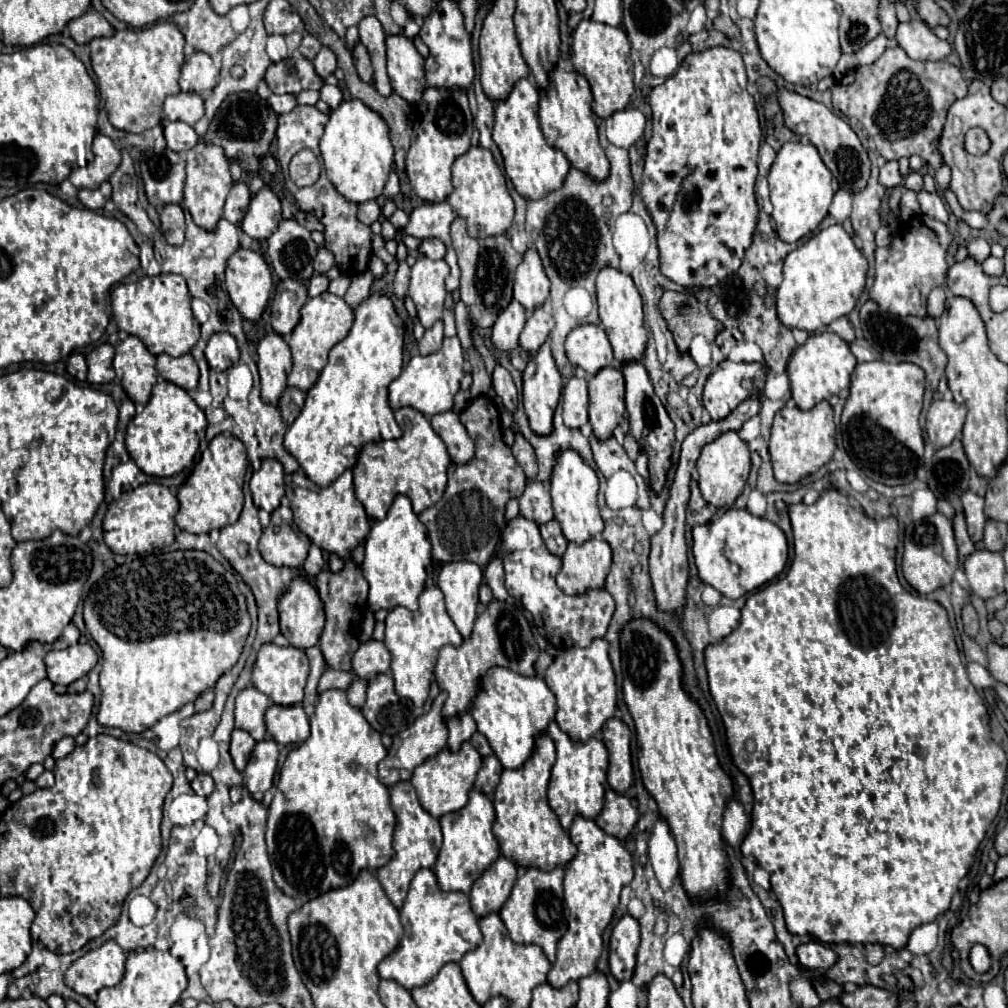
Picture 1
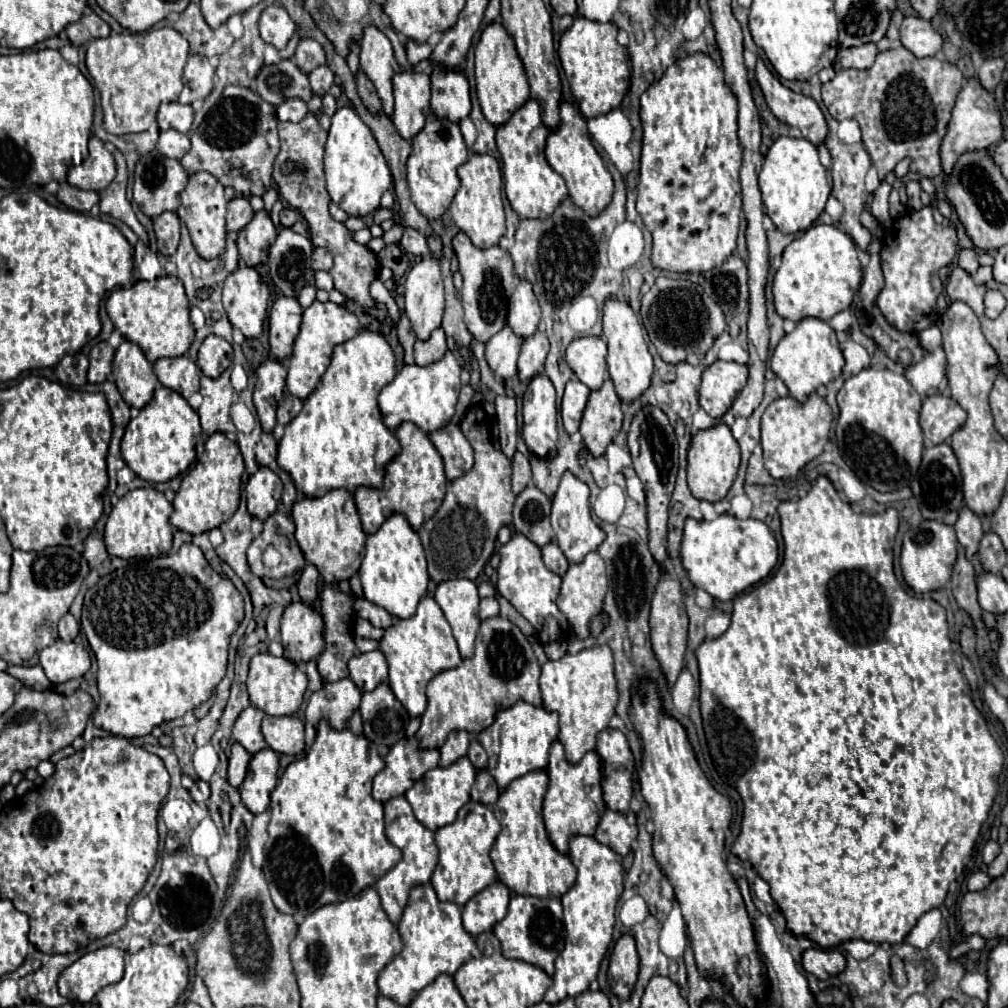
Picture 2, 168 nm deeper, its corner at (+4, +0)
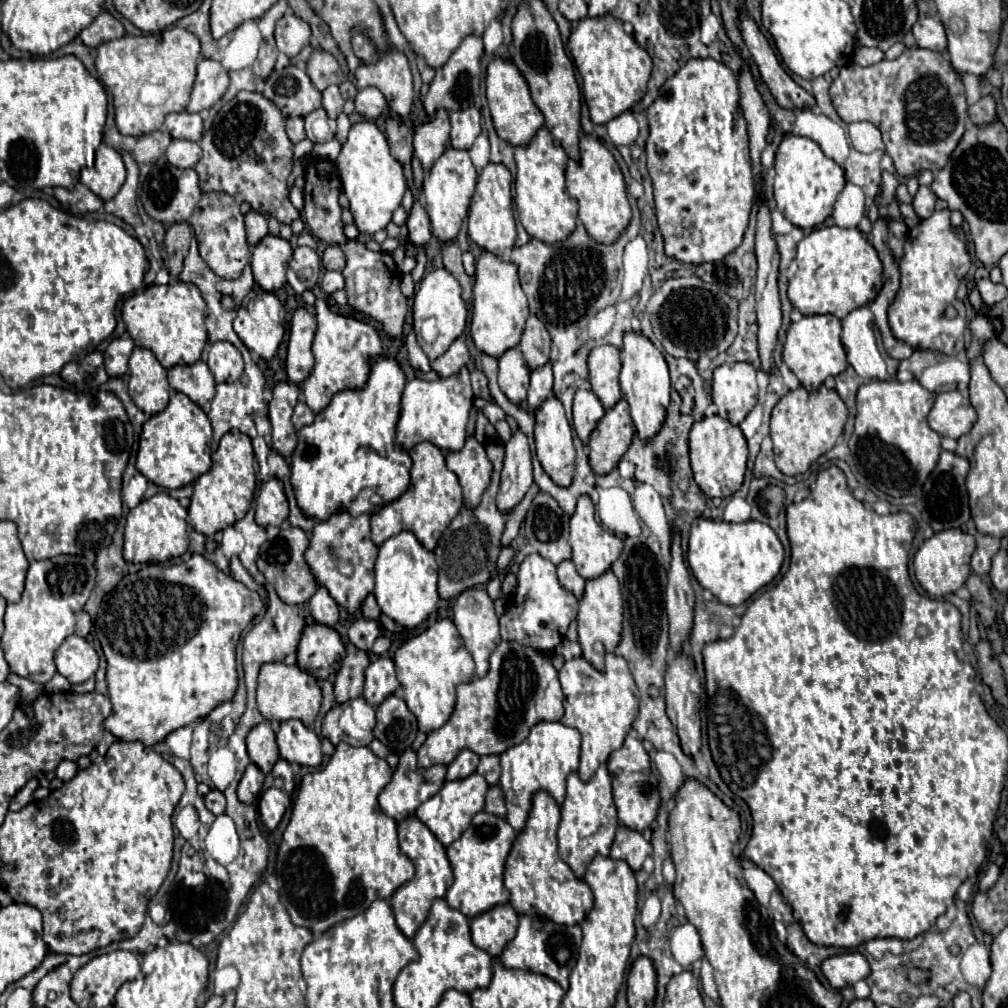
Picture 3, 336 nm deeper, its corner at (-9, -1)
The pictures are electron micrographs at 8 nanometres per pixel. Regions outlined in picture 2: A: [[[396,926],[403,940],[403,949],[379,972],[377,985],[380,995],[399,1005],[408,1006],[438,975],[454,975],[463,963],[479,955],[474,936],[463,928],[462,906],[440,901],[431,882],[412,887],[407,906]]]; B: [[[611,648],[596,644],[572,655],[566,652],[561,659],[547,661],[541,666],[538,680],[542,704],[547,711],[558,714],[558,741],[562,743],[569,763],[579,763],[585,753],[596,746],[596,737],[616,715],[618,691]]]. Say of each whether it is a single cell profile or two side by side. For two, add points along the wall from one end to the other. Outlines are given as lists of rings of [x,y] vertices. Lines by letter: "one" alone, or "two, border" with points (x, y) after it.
A: one
B: one

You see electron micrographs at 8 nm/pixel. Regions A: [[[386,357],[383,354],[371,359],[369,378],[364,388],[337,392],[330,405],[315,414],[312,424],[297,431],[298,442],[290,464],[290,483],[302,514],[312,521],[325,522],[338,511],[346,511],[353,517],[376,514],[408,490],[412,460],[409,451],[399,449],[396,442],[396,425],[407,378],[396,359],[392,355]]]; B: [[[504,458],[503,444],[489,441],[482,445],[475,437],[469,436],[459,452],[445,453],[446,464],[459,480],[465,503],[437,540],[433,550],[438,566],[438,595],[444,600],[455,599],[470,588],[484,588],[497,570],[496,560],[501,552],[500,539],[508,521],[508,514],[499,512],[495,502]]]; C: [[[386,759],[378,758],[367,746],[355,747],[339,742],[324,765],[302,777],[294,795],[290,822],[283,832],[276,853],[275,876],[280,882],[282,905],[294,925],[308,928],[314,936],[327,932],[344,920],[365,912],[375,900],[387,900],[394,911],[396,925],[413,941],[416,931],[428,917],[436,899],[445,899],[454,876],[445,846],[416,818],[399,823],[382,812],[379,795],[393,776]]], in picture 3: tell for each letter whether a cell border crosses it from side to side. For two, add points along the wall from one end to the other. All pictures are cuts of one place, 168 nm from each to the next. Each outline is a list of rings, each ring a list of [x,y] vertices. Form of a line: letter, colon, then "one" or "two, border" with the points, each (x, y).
A: one
B: two, border (485, 445), (485, 454), (492, 464), (489, 483), (475, 507), (463, 507)
C: two, border (398, 823), (396, 827), (398, 846), (411, 861), (414, 873), (389, 900)

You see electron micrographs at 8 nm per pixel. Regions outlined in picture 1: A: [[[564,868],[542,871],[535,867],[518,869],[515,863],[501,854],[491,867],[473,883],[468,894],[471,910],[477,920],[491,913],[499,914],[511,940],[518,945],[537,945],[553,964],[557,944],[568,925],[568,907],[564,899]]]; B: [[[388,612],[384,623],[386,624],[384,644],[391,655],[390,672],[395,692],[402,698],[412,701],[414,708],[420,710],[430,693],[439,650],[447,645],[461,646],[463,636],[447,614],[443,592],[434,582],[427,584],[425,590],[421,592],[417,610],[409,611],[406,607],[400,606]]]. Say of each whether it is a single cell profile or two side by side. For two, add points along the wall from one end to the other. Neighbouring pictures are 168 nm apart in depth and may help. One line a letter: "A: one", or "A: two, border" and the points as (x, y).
A: two, border (519, 869), (510, 893), (498, 913)
B: one

